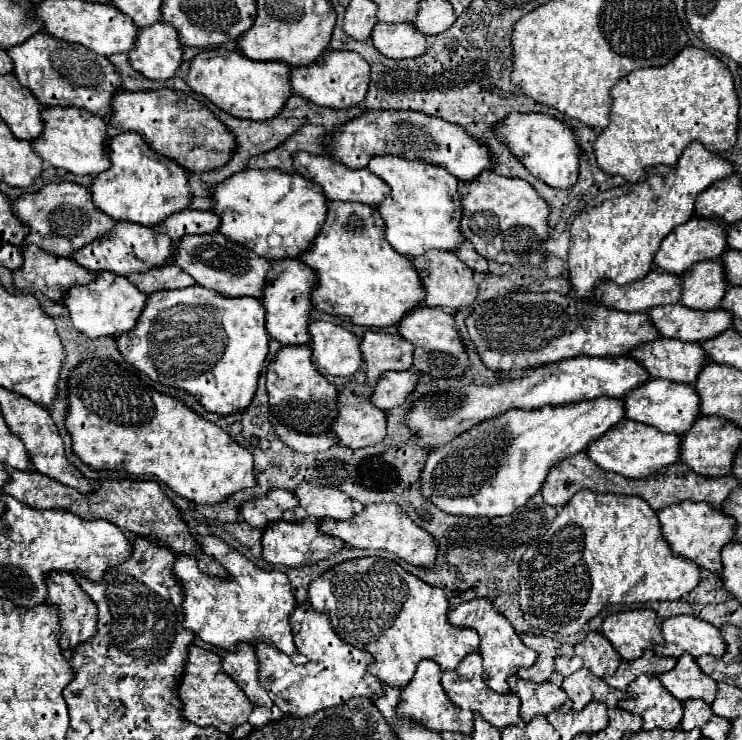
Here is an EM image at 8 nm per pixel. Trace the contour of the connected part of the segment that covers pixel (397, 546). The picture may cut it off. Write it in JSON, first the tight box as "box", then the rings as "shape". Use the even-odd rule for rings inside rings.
{"box":[321,503,437,569],"shape":[[[377,503],[365,507],[363,513],[353,517],[353,521],[321,521],[321,529],[325,535],[339,537],[345,541],[349,547],[359,547],[359,549],[385,549],[389,553],[395,553],[403,561],[415,567],[423,569],[433,569],[435,559],[437,559],[437,543],[435,539],[421,527],[417,527],[405,511],[395,505],[395,503]]]}

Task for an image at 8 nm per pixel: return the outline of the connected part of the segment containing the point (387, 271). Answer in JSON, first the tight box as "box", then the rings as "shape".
{"box":[299,201,425,327],"shape":[[[329,201],[325,225],[321,227],[311,247],[299,255],[299,259],[305,265],[309,265],[317,277],[315,287],[311,291],[311,299],[313,299],[311,303],[315,309],[351,321],[355,325],[389,327],[389,325],[397,325],[409,309],[417,307],[423,301],[425,293],[419,283],[417,271],[413,269],[413,263],[407,257],[401,257],[401,253],[397,253],[395,249],[389,249],[389,245],[385,245],[383,233],[385,233],[385,223],[381,221],[381,215],[377,215],[375,207],[369,207],[365,203]]]}

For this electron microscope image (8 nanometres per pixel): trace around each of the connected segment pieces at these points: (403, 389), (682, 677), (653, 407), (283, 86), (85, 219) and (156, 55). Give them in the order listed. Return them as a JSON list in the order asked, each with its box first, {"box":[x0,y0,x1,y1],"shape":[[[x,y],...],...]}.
[{"box":[369,371,417,411],"shape":[[[385,371],[373,387],[369,401],[379,409],[389,411],[391,407],[401,405],[415,389],[415,385],[417,373],[413,371]]]},{"box":[659,653,717,705],"shape":[[[689,653],[681,655],[669,673],[659,675],[659,681],[679,701],[703,699],[711,705],[717,697],[717,683],[701,673],[699,665],[693,657],[689,657]]]},{"box":[623,379,699,435],"shape":[[[649,379],[637,385],[623,397],[623,403],[625,403],[625,419],[647,423],[663,433],[683,435],[685,431],[689,431],[689,427],[699,415],[699,397],[695,389],[691,385],[671,383],[665,379]]]},{"box":[185,47,291,121],"shape":[[[221,47],[195,55],[189,63],[185,81],[195,93],[207,97],[221,111],[239,119],[265,121],[269,117],[275,117],[291,95],[289,65],[281,65],[279,61],[251,61],[237,51],[227,51]]]},{"box":[13,183,115,257],"shape":[[[49,183],[35,193],[23,193],[13,203],[13,215],[29,229],[23,245],[37,245],[47,253],[57,253],[57,257],[71,257],[73,251],[109,233],[115,219],[101,213],[89,197],[89,189],[77,183]]]},{"box":[127,23,183,81],"shape":[[[153,23],[143,27],[137,35],[137,43],[127,53],[129,63],[143,77],[153,81],[165,81],[173,77],[181,65],[183,45],[177,39],[177,31],[167,23]]]}]

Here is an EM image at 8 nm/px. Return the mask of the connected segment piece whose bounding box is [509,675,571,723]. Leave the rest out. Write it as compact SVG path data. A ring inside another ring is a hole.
M509 677L511 691L521 699L521 717L525 723L529 723L535 715L549 715L551 711L569 713L569 697L565 691L549 681L545 683L531 683L523 681L519 677Z

